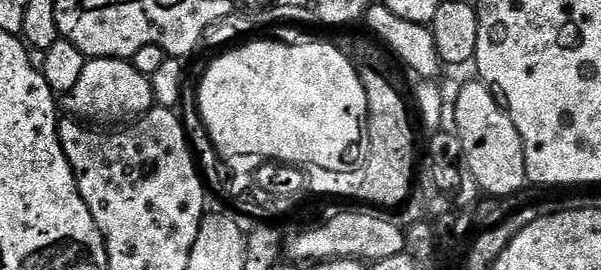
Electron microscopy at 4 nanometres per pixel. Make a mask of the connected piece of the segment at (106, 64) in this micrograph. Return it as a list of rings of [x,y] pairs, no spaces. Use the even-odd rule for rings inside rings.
[[[90,58],[85,63],[81,72],[78,73],[78,79],[69,92],[64,96],[63,107],[65,107],[70,116],[76,117],[81,121],[89,121],[85,119],[125,119],[128,115],[132,117],[140,117],[154,106],[155,88],[153,89],[150,76],[140,72],[132,62],[126,61],[124,58],[115,59],[95,59]]]

